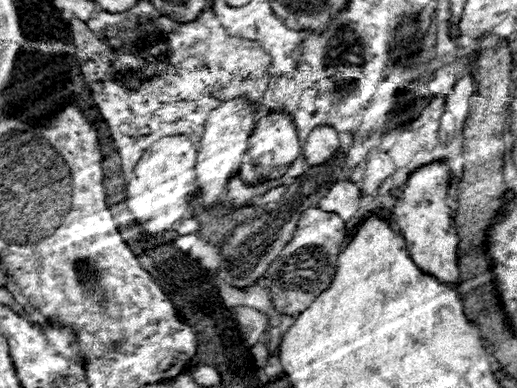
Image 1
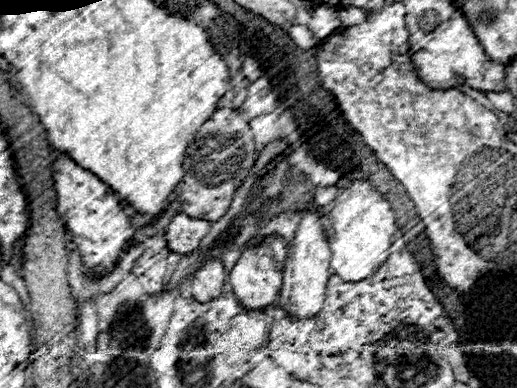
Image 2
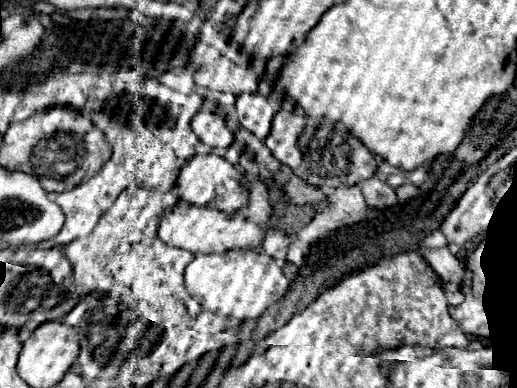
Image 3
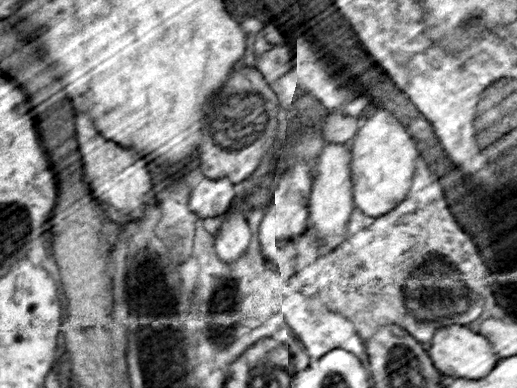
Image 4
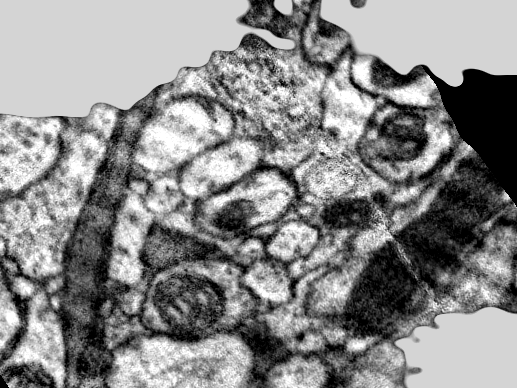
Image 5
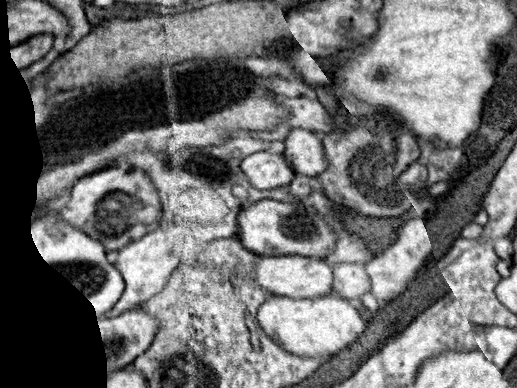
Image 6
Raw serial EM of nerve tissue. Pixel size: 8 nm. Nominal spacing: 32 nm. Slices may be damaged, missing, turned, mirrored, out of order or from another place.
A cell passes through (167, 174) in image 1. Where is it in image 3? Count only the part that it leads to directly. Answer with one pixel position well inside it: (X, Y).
(235, 284)

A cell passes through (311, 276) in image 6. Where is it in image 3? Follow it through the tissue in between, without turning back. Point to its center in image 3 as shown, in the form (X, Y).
(201, 230)

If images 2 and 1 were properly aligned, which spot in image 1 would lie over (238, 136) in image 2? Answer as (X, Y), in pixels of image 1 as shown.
(279, 291)

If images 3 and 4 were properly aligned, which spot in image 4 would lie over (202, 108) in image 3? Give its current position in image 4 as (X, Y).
(213, 253)

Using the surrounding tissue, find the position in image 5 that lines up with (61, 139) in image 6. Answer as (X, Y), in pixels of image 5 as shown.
(483, 175)

